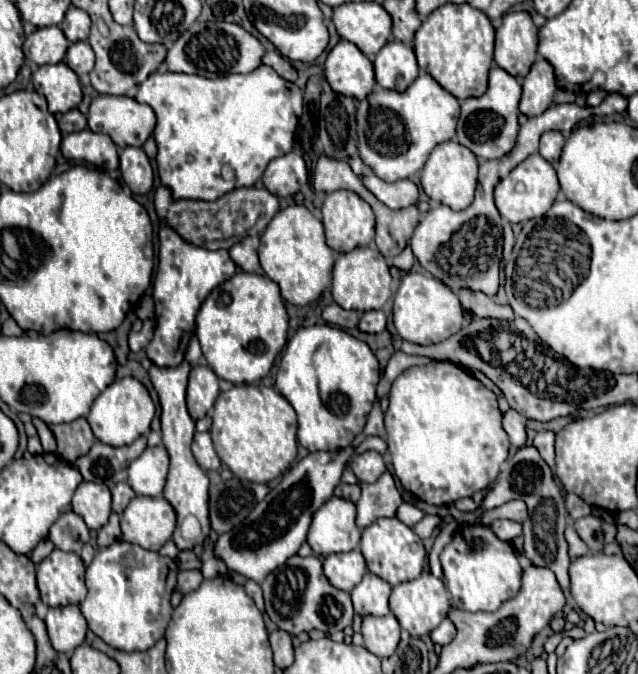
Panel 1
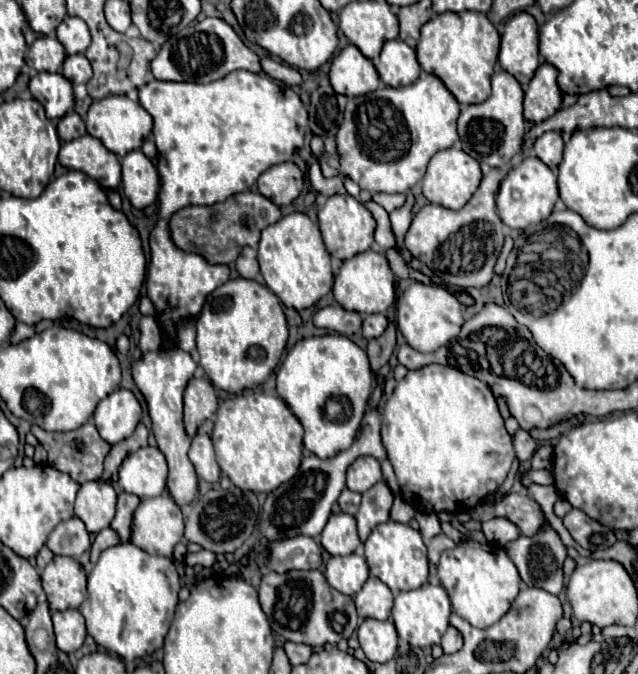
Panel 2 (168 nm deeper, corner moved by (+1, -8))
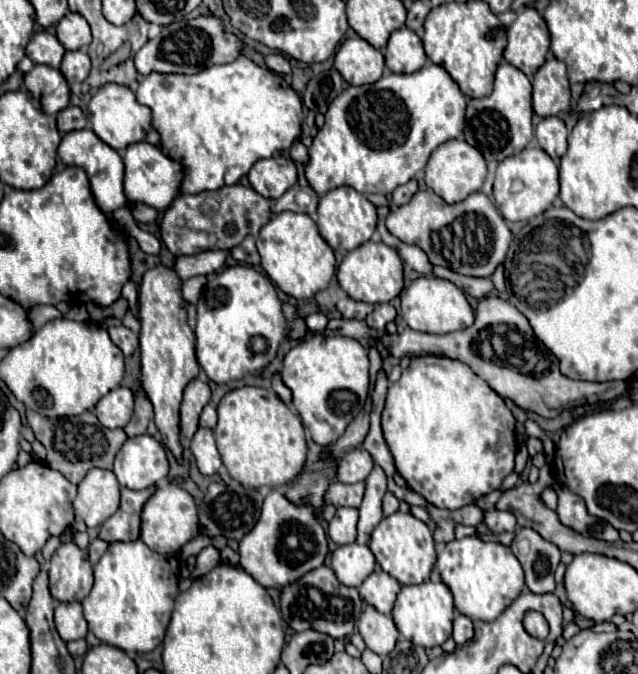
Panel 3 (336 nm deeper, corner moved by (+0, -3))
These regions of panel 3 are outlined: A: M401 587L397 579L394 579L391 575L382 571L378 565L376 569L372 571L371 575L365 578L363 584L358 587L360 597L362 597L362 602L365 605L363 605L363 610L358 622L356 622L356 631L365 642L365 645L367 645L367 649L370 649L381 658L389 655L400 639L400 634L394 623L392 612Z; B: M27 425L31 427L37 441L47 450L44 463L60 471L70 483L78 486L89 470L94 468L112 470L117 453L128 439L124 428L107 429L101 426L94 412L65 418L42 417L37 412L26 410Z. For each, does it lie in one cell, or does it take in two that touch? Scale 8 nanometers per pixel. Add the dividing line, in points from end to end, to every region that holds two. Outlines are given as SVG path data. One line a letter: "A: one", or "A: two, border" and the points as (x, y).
A: two, border (365, 604), (372, 605), (380, 612), (391, 616)
B: one

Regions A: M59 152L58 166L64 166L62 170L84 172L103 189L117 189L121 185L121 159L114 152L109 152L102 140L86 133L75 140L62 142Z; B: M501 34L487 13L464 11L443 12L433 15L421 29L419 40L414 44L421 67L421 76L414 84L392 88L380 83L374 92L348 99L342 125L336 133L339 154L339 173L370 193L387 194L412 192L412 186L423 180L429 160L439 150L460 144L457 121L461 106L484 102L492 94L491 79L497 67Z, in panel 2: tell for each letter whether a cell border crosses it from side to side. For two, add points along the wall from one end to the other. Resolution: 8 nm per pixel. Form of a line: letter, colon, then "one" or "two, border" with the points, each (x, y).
A: one
B: two, border (421, 71), (433, 73), (460, 106)

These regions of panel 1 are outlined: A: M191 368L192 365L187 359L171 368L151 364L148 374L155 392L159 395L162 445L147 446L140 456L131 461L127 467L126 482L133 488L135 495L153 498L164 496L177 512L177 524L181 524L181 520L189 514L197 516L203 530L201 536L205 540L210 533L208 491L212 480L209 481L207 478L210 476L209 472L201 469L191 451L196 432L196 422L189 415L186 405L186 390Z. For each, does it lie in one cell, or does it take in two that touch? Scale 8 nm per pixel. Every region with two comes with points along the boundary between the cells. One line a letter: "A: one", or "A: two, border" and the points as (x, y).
A: two, border (162, 445), (166, 449), (169, 458), (162, 495)

